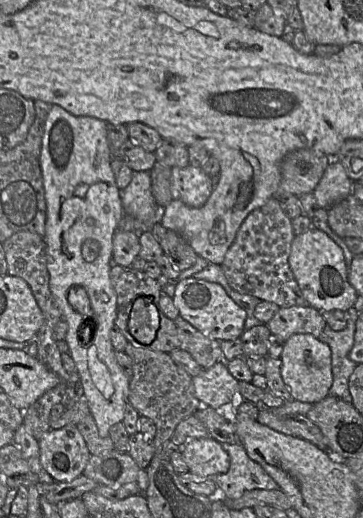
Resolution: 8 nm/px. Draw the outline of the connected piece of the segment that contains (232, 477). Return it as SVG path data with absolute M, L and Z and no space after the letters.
M221 444L230 458L226 473L211 476L217 486L217 494L223 499L238 499L251 490L278 489L278 484L253 461L241 444Z

